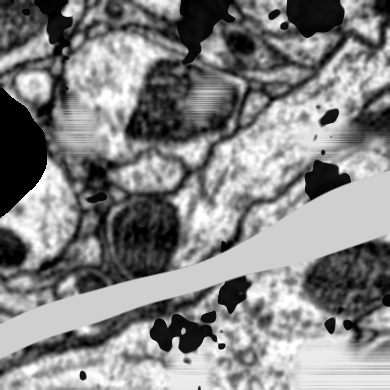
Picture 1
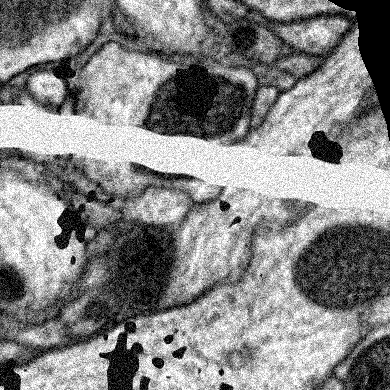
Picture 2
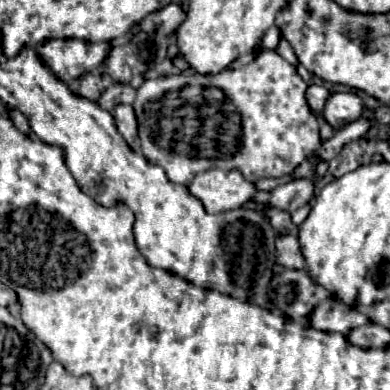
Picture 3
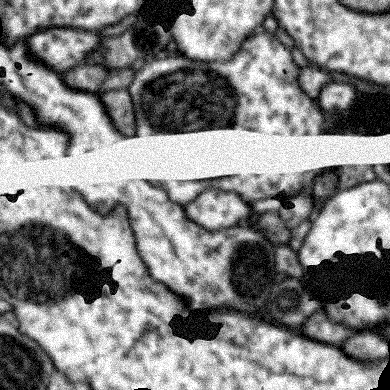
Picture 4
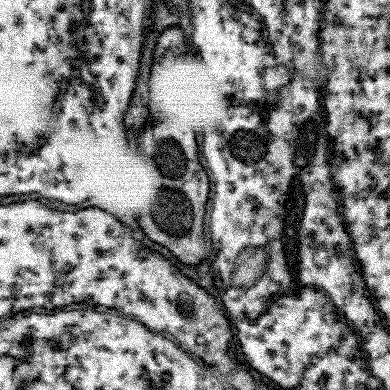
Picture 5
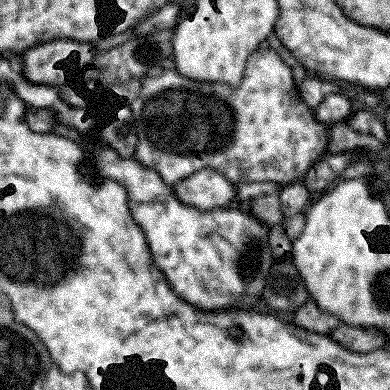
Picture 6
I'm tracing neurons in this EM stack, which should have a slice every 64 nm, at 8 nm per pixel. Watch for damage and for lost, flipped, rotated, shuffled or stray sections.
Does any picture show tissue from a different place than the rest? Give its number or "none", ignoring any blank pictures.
5

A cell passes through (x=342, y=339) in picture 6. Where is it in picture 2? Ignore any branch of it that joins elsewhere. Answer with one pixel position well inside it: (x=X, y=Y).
(x=6, y=352)

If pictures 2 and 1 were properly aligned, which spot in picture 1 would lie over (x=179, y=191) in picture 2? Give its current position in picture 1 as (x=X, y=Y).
(x=175, y=156)

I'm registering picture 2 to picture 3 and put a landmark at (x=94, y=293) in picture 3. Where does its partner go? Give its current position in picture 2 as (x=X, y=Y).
(x=293, y=311)

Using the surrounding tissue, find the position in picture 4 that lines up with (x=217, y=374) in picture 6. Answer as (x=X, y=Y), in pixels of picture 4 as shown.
(x=218, y=382)

